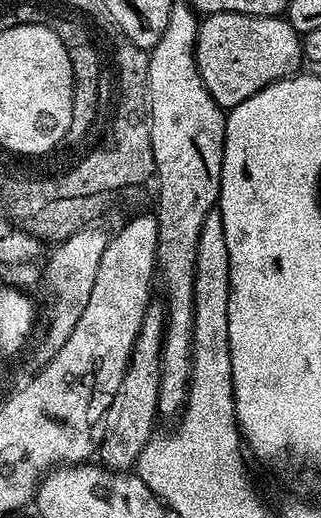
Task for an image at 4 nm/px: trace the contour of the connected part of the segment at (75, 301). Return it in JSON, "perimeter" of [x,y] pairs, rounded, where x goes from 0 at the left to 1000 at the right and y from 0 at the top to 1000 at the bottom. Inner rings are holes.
{"perimeter":[[[280,436],[221,452],[221,459],[187,465],[178,479],[150,488],[134,512],[134,541],[165,562],[165,581],[153,587],[153,620],[140,625],[140,651],[128,656],[115,680],[131,697],[156,695],[184,683],[196,660],[221,653],[221,637],[234,637],[234,622],[259,608],[259,597],[283,575],[283,560],[296,552],[296,529],[308,523],[308,498],[327,481],[333,448],[305,436]]]}

